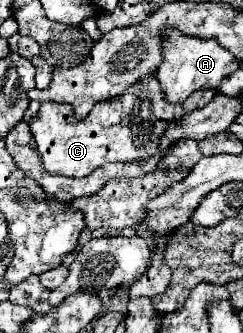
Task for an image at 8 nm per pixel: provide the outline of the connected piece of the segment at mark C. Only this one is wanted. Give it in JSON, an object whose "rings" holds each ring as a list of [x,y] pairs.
{"rings":[[[151,75],[141,79],[141,83],[135,83],[125,95],[97,103],[91,113],[81,121],[73,117],[67,103],[45,101],[41,103],[39,113],[31,119],[29,127],[37,141],[37,151],[45,171],[49,171],[51,175],[79,179],[93,173],[99,165],[103,165],[103,161],[133,163],[149,159],[149,143],[159,143],[161,131],[165,135],[171,125],[167,121],[167,113],[173,111],[173,119],[179,121],[187,113],[193,113],[195,109],[207,105],[213,95],[215,91],[201,89],[185,99],[185,103],[169,105],[163,101],[163,91],[157,77]]]}

